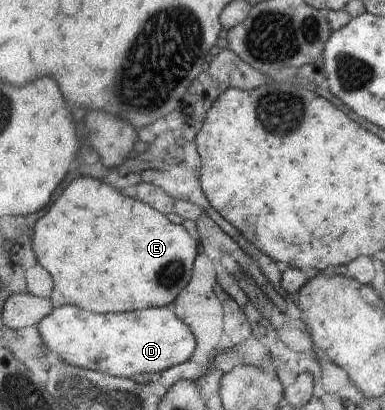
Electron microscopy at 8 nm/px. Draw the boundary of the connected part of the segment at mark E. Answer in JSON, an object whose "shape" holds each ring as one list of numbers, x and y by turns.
{"shape":[[79,177,75,179,63,195,51,205,47,215,43,217,35,227,35,239,33,239,33,250,39,259,39,264,47,269,55,279,55,293,51,295,53,308,63,308,67,305,75,305,95,314,126,313,148,308,164,307,174,304,181,291,191,282,194,262,199,256,201,243,191,237,191,233,183,225,175,225,167,219,166,215,155,210,153,206,146,205,145,202,137,198,131,198,117,190,114,186,108,185,102,180,93,177]]}

